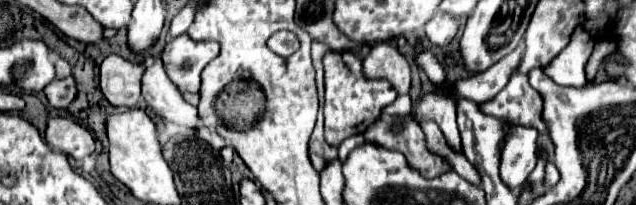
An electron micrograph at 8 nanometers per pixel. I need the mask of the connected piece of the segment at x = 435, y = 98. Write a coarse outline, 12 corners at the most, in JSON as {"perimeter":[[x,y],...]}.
{"perimeter":[[440,91],[426,93],[414,105],[410,119],[432,119],[456,149],[456,103]]}

